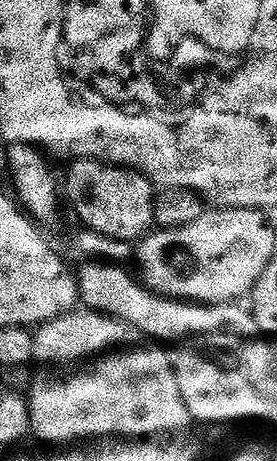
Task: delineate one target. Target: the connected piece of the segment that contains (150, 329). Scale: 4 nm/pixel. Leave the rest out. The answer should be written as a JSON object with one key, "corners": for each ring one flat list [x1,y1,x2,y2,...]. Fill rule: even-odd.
{"corners":[[87,261,83,268,78,268,79,293,82,302,88,308,110,313,129,323,134,323,146,336,157,341,164,341,172,335,175,339,191,339,194,335,243,335,255,327,255,316,250,306,239,301,224,301,222,303,205,303,180,297,172,297,152,289,146,282,134,279,129,272,115,261]]}

